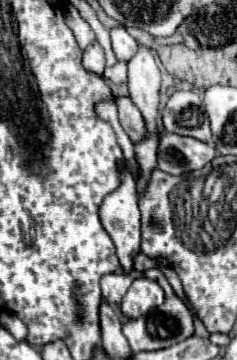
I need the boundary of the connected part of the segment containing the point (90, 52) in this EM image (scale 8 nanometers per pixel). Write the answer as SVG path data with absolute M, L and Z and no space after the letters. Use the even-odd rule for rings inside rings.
M94 41L94 43L90 43L86 47L82 63L84 63L86 71L102 75L102 71L104 71L104 49L102 49L102 45L98 41Z

